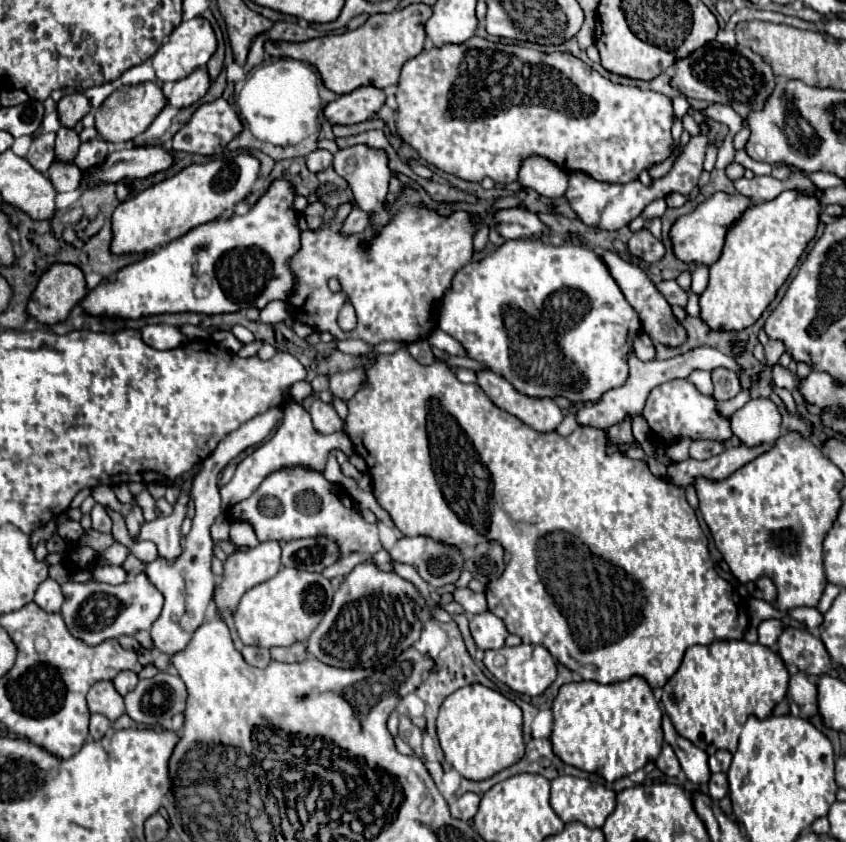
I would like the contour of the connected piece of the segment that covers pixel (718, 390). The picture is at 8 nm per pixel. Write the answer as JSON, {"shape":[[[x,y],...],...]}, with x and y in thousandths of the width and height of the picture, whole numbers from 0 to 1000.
{"shape":[[[844,438],[842,441],[842,452],[844,452],[844,471],[846,474],[865,474],[875,467],[875,452],[868,441],[863,438]]]}

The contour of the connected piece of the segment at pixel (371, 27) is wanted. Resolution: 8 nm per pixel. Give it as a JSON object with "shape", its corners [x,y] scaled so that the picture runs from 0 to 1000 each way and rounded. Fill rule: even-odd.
{"shape":[[[494,4],[482,6],[480,11],[468,11],[463,15],[440,18],[428,32],[409,37],[404,42],[390,42],[378,46],[366,46],[359,51],[319,51],[314,49],[312,58],[319,68],[340,68],[366,75],[376,82],[385,106],[397,113],[407,113],[428,101],[442,101],[456,106],[470,99],[473,82],[480,72],[489,70],[501,58],[501,27],[508,23],[511,8]]]}

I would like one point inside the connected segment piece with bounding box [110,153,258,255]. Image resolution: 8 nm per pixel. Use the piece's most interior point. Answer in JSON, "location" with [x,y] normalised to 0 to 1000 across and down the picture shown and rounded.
{"location":[235,229]}

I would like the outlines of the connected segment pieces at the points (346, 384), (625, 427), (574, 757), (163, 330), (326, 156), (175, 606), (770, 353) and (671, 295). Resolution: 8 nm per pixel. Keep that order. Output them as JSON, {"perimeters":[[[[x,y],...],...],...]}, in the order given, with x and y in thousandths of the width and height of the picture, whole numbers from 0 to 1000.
{"perimeters":[[[[423,436],[418,441],[409,441],[409,443],[397,443],[390,450],[390,464],[395,471],[400,471],[409,479],[423,464],[428,452],[430,452],[430,436]]],[[[745,500],[721,507],[721,512],[716,514],[716,521],[719,521],[719,529],[728,529],[728,531],[747,529],[749,519],[747,519],[747,510],[745,510]]],[[[745,804],[742,809],[721,814],[704,809],[664,814],[655,830],[652,847],[652,892],[669,909],[704,918],[719,930],[759,913],[766,904],[773,904],[783,890],[783,842],[759,804]]],[[[173,386],[168,391],[168,403],[173,410],[182,412],[182,414],[208,414],[220,405],[220,398],[203,386]]],[[[374,177],[362,186],[362,196],[369,205],[378,205],[392,196],[392,182],[383,177]]],[[[329,483],[317,486],[314,490],[303,493],[300,498],[291,500],[284,510],[267,517],[258,526],[255,536],[241,545],[239,559],[232,564],[232,569],[227,574],[227,593],[229,593],[229,600],[232,600],[232,612],[227,616],[225,633],[217,638],[215,657],[206,666],[196,666],[196,664],[187,662],[177,671],[173,671],[173,683],[177,683],[177,690],[194,704],[194,711],[196,711],[189,733],[182,738],[182,742],[177,747],[182,771],[187,771],[196,778],[208,778],[215,771],[220,771],[229,749],[239,742],[243,721],[251,714],[251,704],[253,704],[253,681],[251,681],[251,673],[248,673],[251,647],[253,645],[251,645],[251,638],[248,638],[248,624],[253,621],[253,616],[262,607],[260,605],[260,586],[258,586],[258,562],[281,538],[286,538],[288,533],[293,533],[298,529],[310,526],[314,521],[314,517],[324,510],[329,498],[333,498],[333,486],[329,486]]],[[[910,405],[905,412],[903,412],[903,422],[905,422],[905,436],[908,438],[913,438],[917,431],[920,431],[920,426],[922,426],[922,422],[927,419],[927,412],[924,412],[924,407],[920,407],[920,405]]],[[[783,334],[775,338],[783,350],[787,350],[790,360],[792,362],[804,362],[804,365],[811,365],[811,357],[813,357],[813,346],[809,346],[799,334]]]]}

